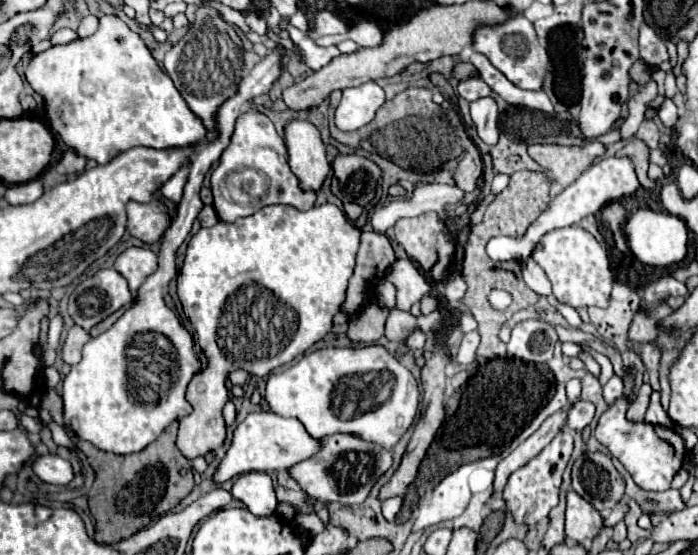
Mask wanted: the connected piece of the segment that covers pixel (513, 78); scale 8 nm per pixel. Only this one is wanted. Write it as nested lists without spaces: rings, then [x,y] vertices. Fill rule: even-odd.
[[[511,15],[503,23],[497,25],[479,25],[471,33],[473,37],[473,49],[477,53],[483,53],[511,83],[515,83],[521,89],[541,89],[543,77],[547,73],[547,53],[537,41],[533,23],[525,15]]]

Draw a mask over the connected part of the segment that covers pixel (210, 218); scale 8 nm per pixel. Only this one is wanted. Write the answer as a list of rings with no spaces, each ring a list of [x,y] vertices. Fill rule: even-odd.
[[[205,205],[203,209],[201,209],[198,219],[203,227],[213,227],[213,225],[219,221],[212,205]]]

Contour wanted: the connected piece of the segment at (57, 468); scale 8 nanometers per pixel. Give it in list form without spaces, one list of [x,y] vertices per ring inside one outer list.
[[[39,455],[33,461],[35,475],[51,485],[67,485],[73,479],[71,463],[59,455]]]

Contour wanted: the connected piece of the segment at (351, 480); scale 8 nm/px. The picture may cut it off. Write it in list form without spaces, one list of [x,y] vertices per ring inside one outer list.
[[[337,433],[331,437],[323,437],[319,453],[315,453],[315,457],[309,457],[307,461],[301,461],[299,465],[293,465],[289,469],[289,477],[299,483],[311,503],[329,505],[337,501],[345,505],[357,505],[367,499],[371,487],[391,467],[391,463],[391,453],[383,447]]]

